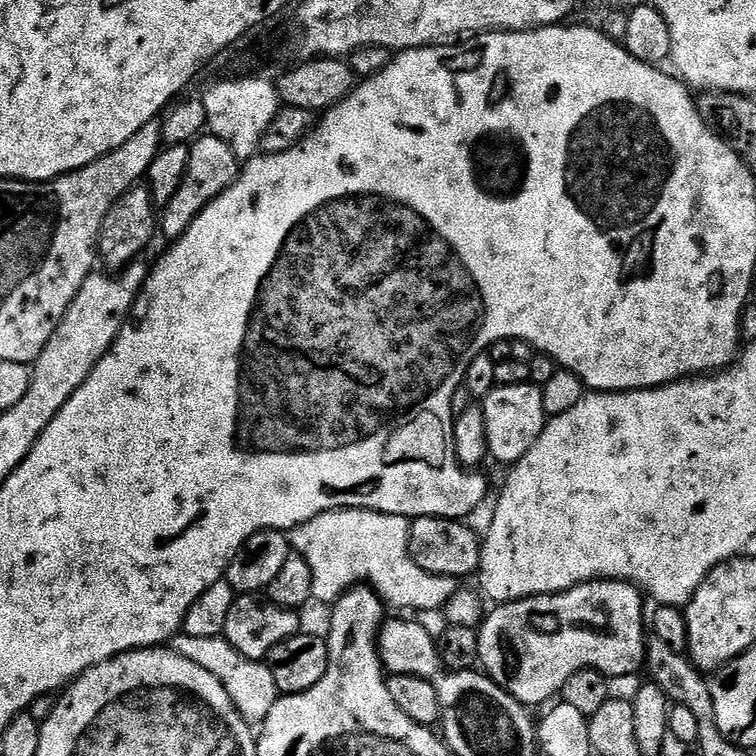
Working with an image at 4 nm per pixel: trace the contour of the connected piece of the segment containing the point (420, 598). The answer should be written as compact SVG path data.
M347 508L340 509L338 511L326 511L320 515L316 515L310 520L310 522L302 523L296 528L291 529L287 533L289 547L300 557L306 559L306 564L310 568L310 572L313 575L313 589L312 600L317 603L320 602L325 606L330 606L342 597L352 587L356 585L367 584L372 588L373 592L385 603L389 608L396 608L398 610L424 610L426 612L430 610L439 611L443 609L445 604L448 604L450 598L454 596L456 592L460 590L459 579L455 576L436 576L431 575L429 572L422 570L416 562L413 561L412 555L409 554L409 530L411 528L411 519L402 515L388 515L382 514L378 511L368 511L365 508Z

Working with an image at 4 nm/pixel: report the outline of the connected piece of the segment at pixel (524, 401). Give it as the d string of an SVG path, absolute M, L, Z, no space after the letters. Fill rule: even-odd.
M531 382L518 386L497 386L482 401L482 411L486 418L486 442L488 455L500 464L511 466L519 462L538 442L538 434L542 434L549 416L542 406L542 387Z

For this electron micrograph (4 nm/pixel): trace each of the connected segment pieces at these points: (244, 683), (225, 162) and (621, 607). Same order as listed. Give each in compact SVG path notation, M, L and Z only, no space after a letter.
M177 634L170 641L171 651L177 652L182 658L190 658L190 662L198 662L202 670L210 670L218 682L230 694L230 702L238 710L238 714L250 726L259 726L263 724L264 719L274 710L274 702L281 695L278 686L275 685L274 675L268 669L267 663L257 662L238 654L230 642L226 642L223 636L214 638L194 638Z
M211 134L197 136L192 141L188 153L190 162L186 166L182 186L178 186L178 194L174 194L174 198L170 198L170 202L163 205L158 216L159 231L168 242L180 237L188 229L190 222L194 222L194 218L198 218L198 214L202 214L202 210L206 210L206 206L214 202L214 198L222 195L240 177L242 171L242 162L236 157L234 150L230 150L230 146L226 146L226 142L222 142L222 138L217 136Z
M592 580L589 584L579 584L568 592L556 592L553 596L531 596L525 600L516 600L513 604L501 604L493 607L492 613L483 617L479 625L480 634L480 662L479 667L487 674L490 679L502 690L509 692L518 703L525 706L532 704L544 704L552 695L559 693L564 687L566 678L583 668L595 668L597 672L606 677L618 675L634 675L644 668L644 646L646 643L646 612L644 616L645 597L640 589L633 584L627 584L625 580Z

